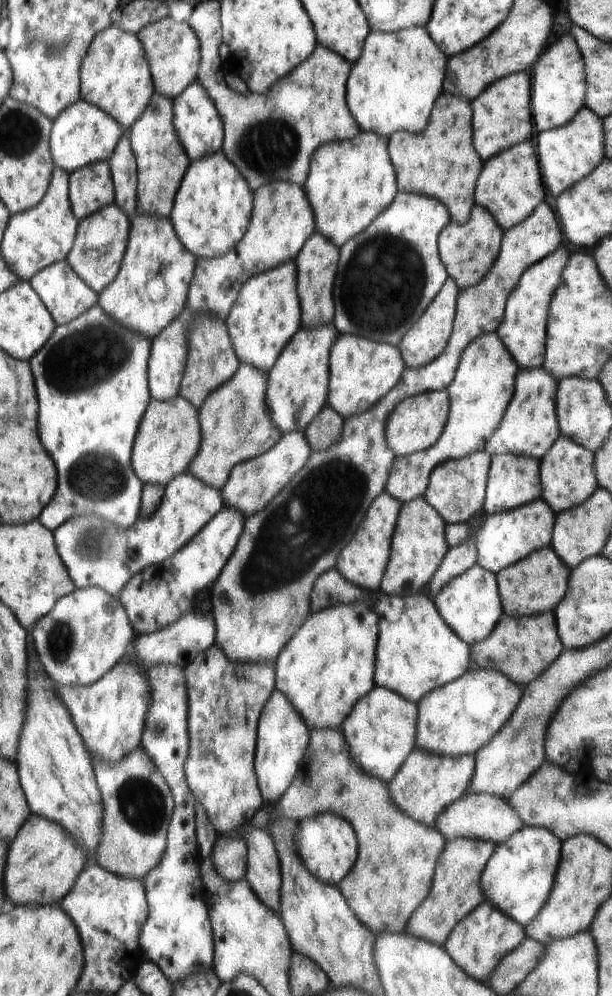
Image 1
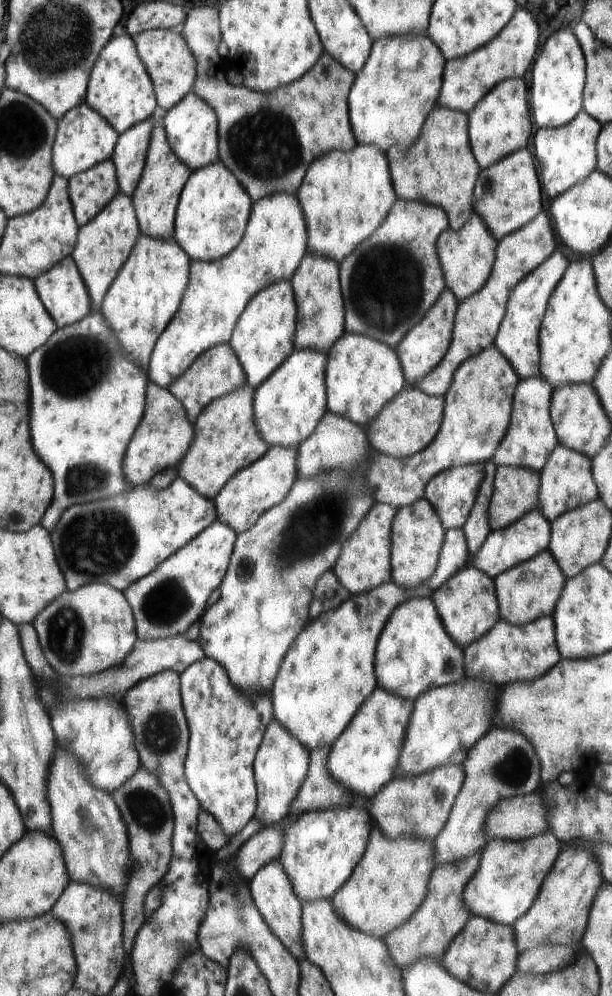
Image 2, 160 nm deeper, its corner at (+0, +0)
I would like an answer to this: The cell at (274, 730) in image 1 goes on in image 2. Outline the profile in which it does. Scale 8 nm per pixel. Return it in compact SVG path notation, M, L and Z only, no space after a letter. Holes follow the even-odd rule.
M276 718L269 723L265 739L257 751L256 772L260 800L257 802L257 818L260 824L278 825L292 813L293 802L301 791L301 786L309 773L310 751L300 739L286 730Z

